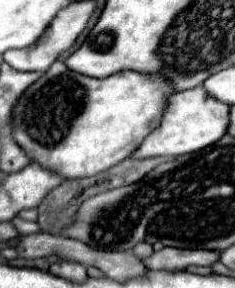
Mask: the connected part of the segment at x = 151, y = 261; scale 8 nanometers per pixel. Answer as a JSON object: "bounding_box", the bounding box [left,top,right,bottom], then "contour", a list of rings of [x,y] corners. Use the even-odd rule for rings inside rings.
{"bounding_box":[143,247,219,271],"contour":[[[163,247],[155,251],[151,257],[143,259],[147,269],[165,269],[165,271],[183,271],[187,265],[213,265],[219,261],[217,251],[201,251],[201,249],[175,249]]]}

